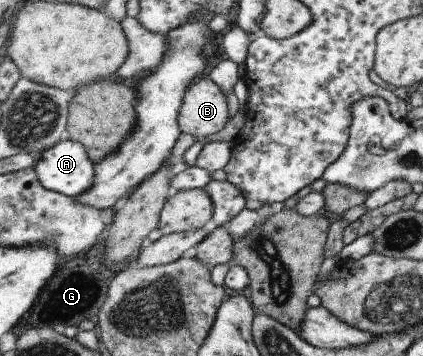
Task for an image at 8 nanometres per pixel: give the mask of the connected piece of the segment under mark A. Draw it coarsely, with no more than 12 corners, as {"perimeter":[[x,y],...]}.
{"perimeter":[[69,139],[38,154],[47,190],[74,198],[92,189],[96,163]]}

